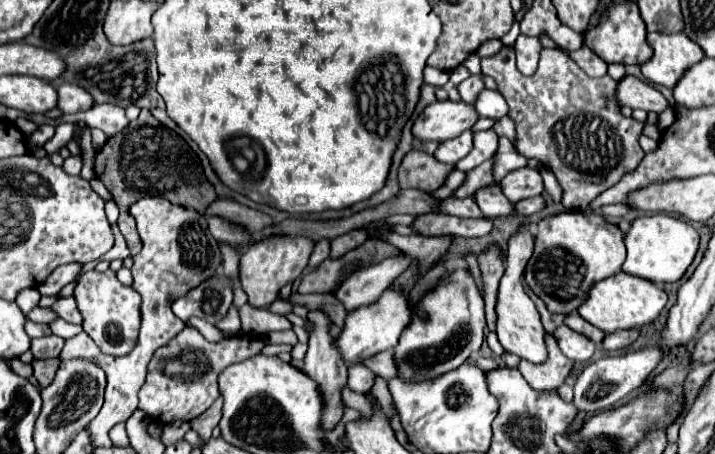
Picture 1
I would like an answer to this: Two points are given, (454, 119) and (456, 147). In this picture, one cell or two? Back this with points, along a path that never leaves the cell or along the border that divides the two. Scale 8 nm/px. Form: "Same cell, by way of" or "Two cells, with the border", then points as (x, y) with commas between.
Two cells, with the border (440, 143), (444, 142), (445, 140), (450, 140), (451, 138), (456, 138), (457, 136), (460, 136), (463, 132), (466, 132), (467, 130), (472, 131)

